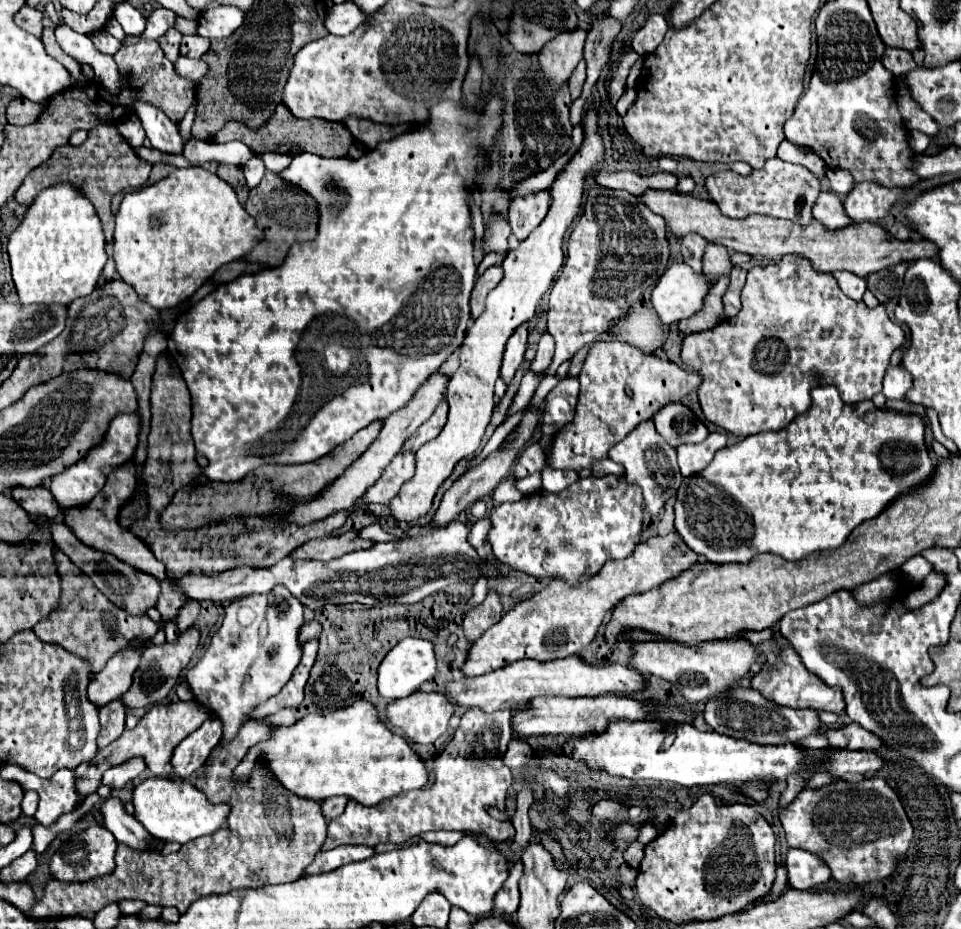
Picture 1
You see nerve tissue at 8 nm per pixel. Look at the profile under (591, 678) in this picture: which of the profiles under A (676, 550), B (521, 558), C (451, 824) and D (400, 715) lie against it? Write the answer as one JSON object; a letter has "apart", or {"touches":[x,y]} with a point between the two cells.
{"A":{"touches":[518,660]},"B":"apart","C":{"touches":[489,712]},"D":{"touches":[449,699]}}

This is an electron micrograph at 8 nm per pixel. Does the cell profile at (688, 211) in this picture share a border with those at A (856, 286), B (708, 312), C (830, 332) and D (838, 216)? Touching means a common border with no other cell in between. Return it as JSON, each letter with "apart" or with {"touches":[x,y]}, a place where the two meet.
{"A":{"touches":[849,272]},"B":"apart","C":{"touches":[803,258]},"D":{"touches":[832,229]}}

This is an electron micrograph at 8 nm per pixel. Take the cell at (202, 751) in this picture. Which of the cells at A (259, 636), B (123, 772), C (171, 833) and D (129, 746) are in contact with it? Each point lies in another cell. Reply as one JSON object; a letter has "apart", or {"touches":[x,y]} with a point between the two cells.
{"A":{"touches":[221,726]},"B":"apart","C":{"touches":[182,778]},"D":{"touches":[181,741]}}

